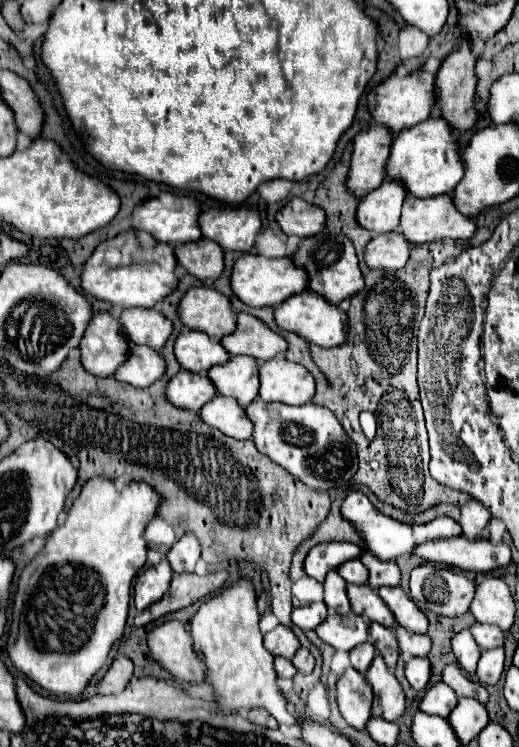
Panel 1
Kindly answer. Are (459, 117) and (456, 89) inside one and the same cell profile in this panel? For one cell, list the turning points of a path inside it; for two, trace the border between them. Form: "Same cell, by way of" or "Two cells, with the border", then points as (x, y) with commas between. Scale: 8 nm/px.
Same cell, by way of (460, 103)

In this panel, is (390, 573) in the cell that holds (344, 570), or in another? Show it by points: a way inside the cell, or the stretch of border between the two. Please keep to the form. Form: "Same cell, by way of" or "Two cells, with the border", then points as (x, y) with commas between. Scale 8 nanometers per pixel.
Two cells, with the border (360, 559), (361, 563), (364, 564), (364, 566), (369, 570), (368, 583)

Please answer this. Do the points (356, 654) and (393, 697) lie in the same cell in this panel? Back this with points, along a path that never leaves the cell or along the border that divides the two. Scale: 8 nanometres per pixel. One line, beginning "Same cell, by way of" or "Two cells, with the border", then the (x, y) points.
Two cells, with the border (365, 674), (368, 671), (368, 668), (370, 668), (370, 666), (372, 665), (372, 662), (374, 661), (375, 655), (377, 653)

